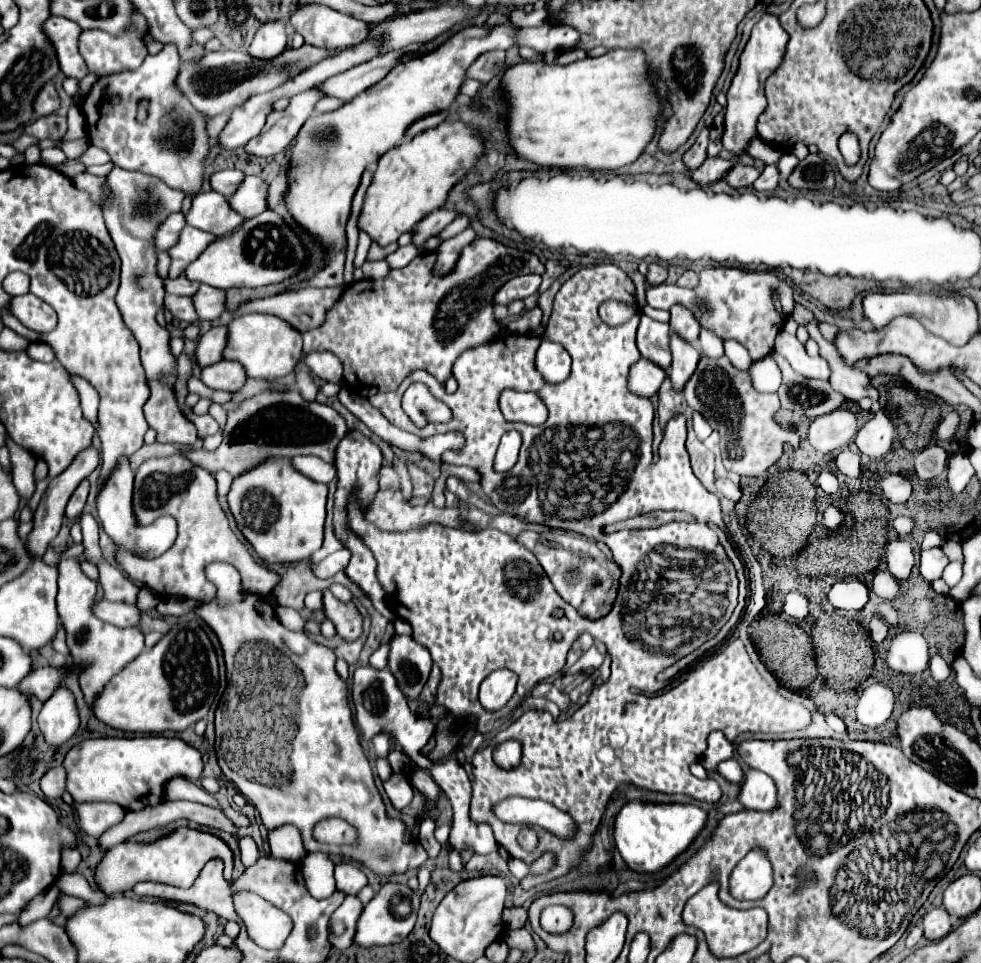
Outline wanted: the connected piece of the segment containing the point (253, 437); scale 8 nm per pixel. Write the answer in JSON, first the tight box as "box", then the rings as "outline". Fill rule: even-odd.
{"box":[185,390,349,476],"outline":[[[297,390],[289,392],[261,392],[251,400],[241,402],[241,408],[229,412],[227,426],[223,430],[223,444],[215,452],[207,450],[187,450],[185,456],[215,474],[227,470],[231,476],[241,476],[261,464],[263,460],[281,456],[295,458],[301,454],[319,456],[325,462],[333,462],[337,444],[349,434],[345,418],[331,406],[319,402],[305,402]]]}

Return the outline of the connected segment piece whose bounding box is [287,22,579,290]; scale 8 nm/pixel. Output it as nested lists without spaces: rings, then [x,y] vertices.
[[[545,24],[539,28],[513,28],[513,26],[495,26],[493,30],[489,28],[465,28],[461,32],[457,32],[455,36],[451,36],[445,44],[441,44],[435,52],[427,52],[421,54],[421,58],[415,60],[407,60],[397,64],[397,68],[393,68],[385,80],[381,80],[379,84],[371,86],[369,92],[363,92],[359,96],[355,96],[349,104],[341,106],[335,112],[327,112],[327,114],[313,114],[301,128],[301,132],[295,138],[295,148],[291,154],[291,186],[287,192],[287,206],[289,212],[293,214],[293,218],[307,228],[311,234],[315,234],[315,238],[331,248],[335,252],[335,256],[329,260],[329,266],[321,272],[317,272],[309,282],[303,282],[299,286],[295,286],[293,290],[305,288],[305,286],[317,286],[317,288],[325,288],[325,286],[339,286],[343,284],[343,266],[345,266],[345,224],[351,212],[351,200],[355,196],[355,190],[359,188],[361,182],[361,174],[363,170],[377,162],[387,150],[399,146],[405,138],[407,128],[433,112],[445,110],[449,108],[457,94],[459,88],[463,84],[465,72],[467,68],[477,60],[477,56],[481,56],[487,50],[507,50],[511,46],[529,46],[539,54],[545,52],[563,52],[563,50],[573,50],[573,46],[579,44],[579,32],[575,32],[575,28],[571,26],[559,26],[559,24]]]

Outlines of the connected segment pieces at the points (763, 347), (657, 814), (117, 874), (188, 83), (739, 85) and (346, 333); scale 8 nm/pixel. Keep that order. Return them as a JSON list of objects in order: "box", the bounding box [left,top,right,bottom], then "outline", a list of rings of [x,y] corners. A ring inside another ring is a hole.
[{"box":[647,268,794,360],"outline":[[[709,268],[709,270],[703,270],[701,278],[699,278],[699,286],[693,288],[693,290],[679,288],[677,284],[661,284],[661,286],[647,288],[647,304],[653,306],[653,308],[669,310],[677,302],[691,308],[695,312],[695,316],[699,318],[701,326],[713,328],[719,338],[723,338],[723,340],[733,338],[733,340],[741,342],[749,350],[753,360],[761,360],[765,354],[769,354],[773,350],[775,336],[779,334],[779,330],[783,328],[785,318],[791,315],[794,308],[793,289],[785,281],[775,276],[773,272],[745,272],[745,270],[739,270],[739,268]],[[775,290],[782,305],[782,313],[777,312],[773,303],[773,291]]]},{"box":[615,802,707,874],"outline":[[[629,802],[615,820],[615,840],[625,864],[641,874],[659,872],[673,858],[683,854],[707,826],[707,812],[693,804],[643,804]]]},{"box":[95,828,233,896],"outline":[[[179,828],[171,836],[159,840],[159,842],[153,842],[153,844],[123,842],[123,844],[117,844],[115,848],[107,850],[95,870],[95,882],[97,882],[99,890],[103,890],[107,896],[123,894],[123,892],[131,890],[137,882],[147,882],[147,880],[171,884],[177,888],[189,888],[195,882],[195,878],[199,876],[205,862],[209,862],[213,858],[223,860],[225,878],[231,882],[233,854],[227,848],[227,844],[209,832],[199,832],[193,828]]]},{"box":[177,44,341,116],"outline":[[[303,44],[299,50],[291,48],[279,54],[275,60],[257,60],[245,52],[229,52],[229,50],[205,52],[205,56],[197,64],[185,64],[185,62],[181,64],[177,86],[183,94],[187,94],[187,98],[197,110],[205,112],[207,116],[217,116],[225,110],[233,110],[235,106],[241,106],[253,94],[277,88],[285,80],[309,68],[311,64],[327,56],[333,56],[337,52],[341,50],[325,50],[325,48],[315,48],[309,44]]]},{"box":[723,14,787,152],"outline":[[[765,14],[753,28],[751,38],[741,54],[739,70],[731,82],[731,88],[727,92],[727,108],[725,108],[725,120],[723,120],[723,148],[731,152],[745,152],[751,138],[757,136],[757,118],[767,108],[767,100],[763,94],[765,80],[775,72],[775,68],[781,64],[785,46],[787,46],[787,32],[779,24],[779,18],[773,14]]]},{"box":[303,238,545,392],"outline":[[[477,238],[459,254],[455,268],[447,276],[433,272],[435,252],[417,256],[401,270],[389,270],[383,280],[357,280],[345,288],[341,298],[327,312],[325,322],[303,334],[303,352],[331,352],[343,366],[349,366],[357,380],[365,386],[375,386],[381,392],[391,392],[415,370],[427,370],[439,382],[447,382],[453,362],[463,350],[491,340],[501,332],[495,320],[493,296],[509,280],[521,274],[543,274],[545,266],[531,252],[509,248],[491,238]]]}]

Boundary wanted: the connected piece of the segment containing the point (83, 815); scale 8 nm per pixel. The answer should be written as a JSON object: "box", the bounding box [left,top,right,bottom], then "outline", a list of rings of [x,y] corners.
{"box":[75,802,125,838],"outline":[[[87,802],[75,804],[79,826],[85,834],[99,838],[107,828],[119,824],[125,818],[125,810],[111,802]]]}

